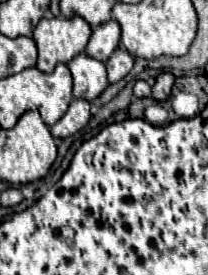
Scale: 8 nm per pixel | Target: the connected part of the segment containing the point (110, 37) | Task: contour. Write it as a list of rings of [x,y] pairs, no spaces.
[[[111,19],[109,23],[103,23],[93,29],[85,53],[97,61],[107,61],[111,53],[119,47],[119,37],[121,37],[121,27],[117,25],[117,21]]]

